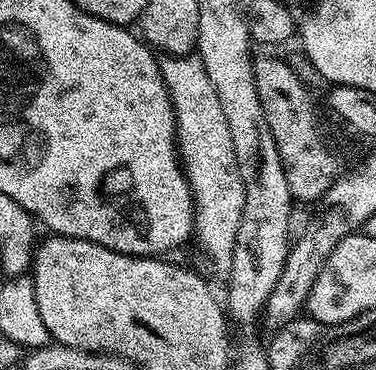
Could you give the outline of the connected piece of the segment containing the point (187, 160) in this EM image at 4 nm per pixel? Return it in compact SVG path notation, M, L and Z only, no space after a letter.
M192 54L174 55L160 60L161 76L173 102L173 112L177 118L177 145L179 158L185 173L185 179L193 190L195 204L195 241L201 245L201 251L213 262L213 267L221 273L228 272L235 249L235 233L239 233L239 221L243 217L245 190L243 177L235 161L235 145L231 129L227 129L227 117L223 117L223 105L219 105L219 96L215 94L215 85L207 77L200 58Z

